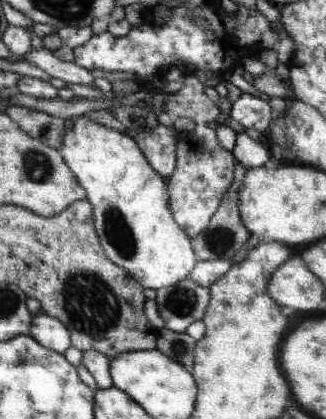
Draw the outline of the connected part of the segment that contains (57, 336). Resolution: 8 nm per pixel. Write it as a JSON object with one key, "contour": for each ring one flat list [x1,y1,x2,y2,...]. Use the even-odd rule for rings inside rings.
{"contour":[[45,314,35,315,27,334,35,343,63,355,71,347,69,332,56,318]]}

